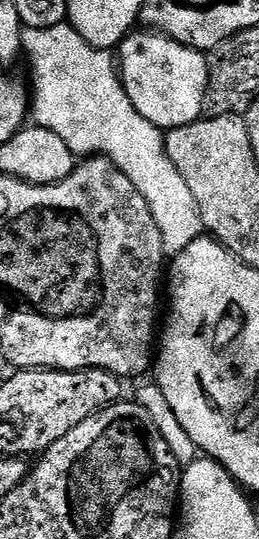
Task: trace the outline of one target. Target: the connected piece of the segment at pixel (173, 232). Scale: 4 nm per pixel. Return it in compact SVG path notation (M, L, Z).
M67 22L60 23L50 29L34 29L25 27L22 33L23 54L28 55L28 63L32 66L32 83L30 82L30 115L35 126L50 129L50 133L58 133L66 145L78 157L103 157L112 160L134 181L134 189L146 197L146 205L150 205L150 213L154 213L154 221L158 221L158 229L162 233L164 250L175 257L190 245L190 241L201 238L205 234L204 222L198 213L198 201L194 201L194 193L190 193L190 185L186 185L182 173L170 161L168 150L164 144L165 132L155 127L138 109L134 109L134 101L126 93L124 83L120 80L117 60L112 51L100 51L92 47Z

